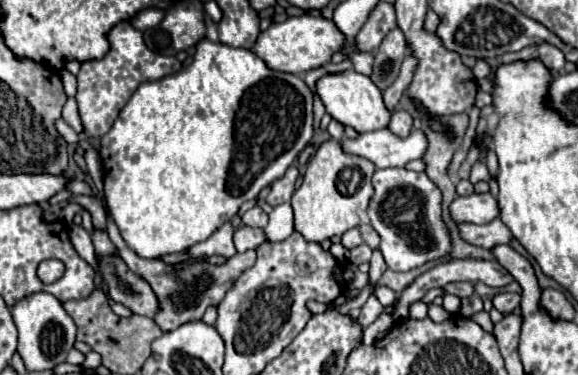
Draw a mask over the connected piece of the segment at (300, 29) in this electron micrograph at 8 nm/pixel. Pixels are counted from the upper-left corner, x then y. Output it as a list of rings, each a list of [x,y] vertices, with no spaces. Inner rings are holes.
[[[287,17],[283,23],[271,25],[263,31],[255,43],[255,53],[275,71],[285,73],[307,73],[311,69],[323,67],[331,61],[333,53],[343,51],[347,37],[337,29],[331,19],[325,17]]]

